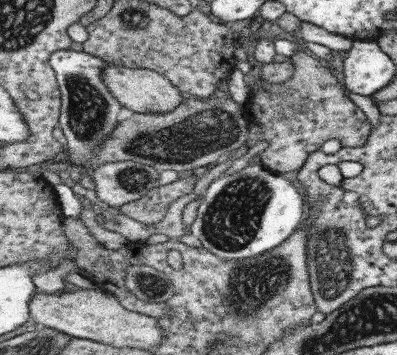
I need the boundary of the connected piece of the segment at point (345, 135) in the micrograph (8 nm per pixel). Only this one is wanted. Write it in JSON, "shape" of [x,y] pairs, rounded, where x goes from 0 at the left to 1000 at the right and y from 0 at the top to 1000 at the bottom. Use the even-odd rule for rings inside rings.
{"shape":[[[773,141],[753,144],[733,163],[746,189],[733,220],[713,237],[683,237],[662,220],[650,220],[652,228],[642,234],[647,248],[632,251],[627,293],[610,301],[625,344],[645,349],[652,366],[660,366],[660,375],[640,397],[650,400],[662,392],[680,397],[678,411],[652,434],[652,448],[670,473],[693,490],[753,485],[776,459],[778,439],[801,428],[824,394],[851,394],[864,414],[912,417],[929,408],[937,383],[937,355],[924,327],[899,293],[884,285],[872,248],[849,231],[849,220],[834,208],[834,197],[814,177],[811,166],[798,169],[798,161],[791,163],[788,152]]]}

